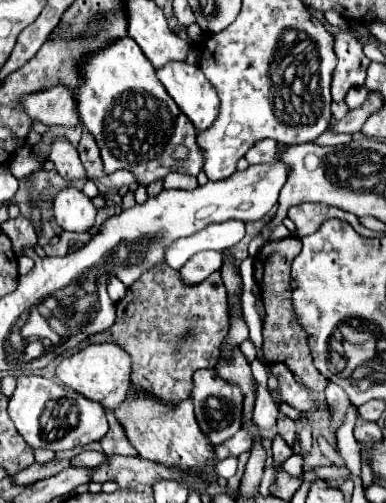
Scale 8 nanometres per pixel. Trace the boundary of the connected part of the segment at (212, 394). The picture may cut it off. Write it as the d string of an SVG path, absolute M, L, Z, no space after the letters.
M214 369L196 371L192 403L194 403L194 413L198 419L198 425L200 425L202 433L210 439L212 445L224 443L228 437L234 437L234 433L240 429L242 407L244 407L240 387L232 387L232 383L224 383L224 379L220 379L220 375L216 375Z

